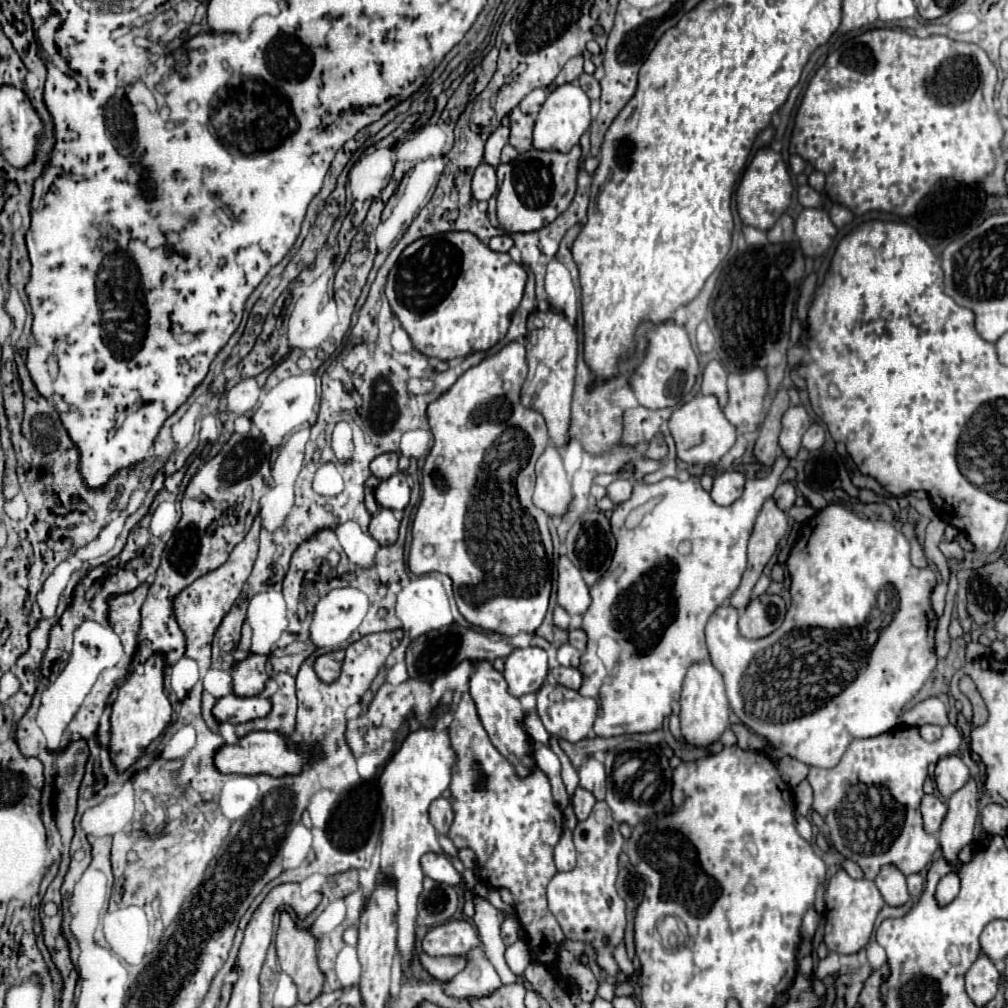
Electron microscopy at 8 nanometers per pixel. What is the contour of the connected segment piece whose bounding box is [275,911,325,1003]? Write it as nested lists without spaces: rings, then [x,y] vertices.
[[[281,911],[281,925],[277,931],[275,945],[277,945],[277,957],[279,957],[281,971],[291,975],[291,979],[295,981],[295,985],[299,989],[299,1001],[311,1003],[315,997],[319,997],[323,993],[323,983],[325,983],[325,973],[319,969],[319,961],[317,961],[317,939],[313,937],[311,927],[297,929],[293,919],[289,917],[289,913]]]

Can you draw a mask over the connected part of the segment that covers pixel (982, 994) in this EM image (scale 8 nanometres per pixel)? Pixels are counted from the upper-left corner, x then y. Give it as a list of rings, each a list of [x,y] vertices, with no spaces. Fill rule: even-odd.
[[[981,953],[977,961],[969,967],[965,975],[965,987],[967,987],[967,995],[977,1007],[983,1007],[995,997],[999,987],[999,977],[1001,973],[997,971],[995,963],[989,961],[989,957],[985,957],[985,953]]]

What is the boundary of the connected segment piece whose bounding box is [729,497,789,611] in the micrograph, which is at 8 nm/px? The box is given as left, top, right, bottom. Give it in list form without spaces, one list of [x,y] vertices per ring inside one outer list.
[[[767,499],[761,507],[761,513],[755,521],[751,539],[749,539],[749,561],[747,561],[747,569],[743,573],[741,585],[737,587],[737,593],[733,593],[731,597],[731,605],[735,609],[745,609],[749,605],[749,595],[753,585],[757,583],[757,579],[763,573],[763,567],[769,563],[769,559],[773,557],[773,553],[777,551],[779,541],[785,537],[787,533],[787,515],[785,511],[781,511],[775,503],[775,499]]]

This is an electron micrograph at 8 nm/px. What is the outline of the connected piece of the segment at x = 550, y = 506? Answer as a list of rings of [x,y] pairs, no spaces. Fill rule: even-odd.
[[[547,445],[545,453],[537,461],[537,483],[533,503],[547,515],[563,515],[571,501],[571,487],[563,469],[561,453]]]

